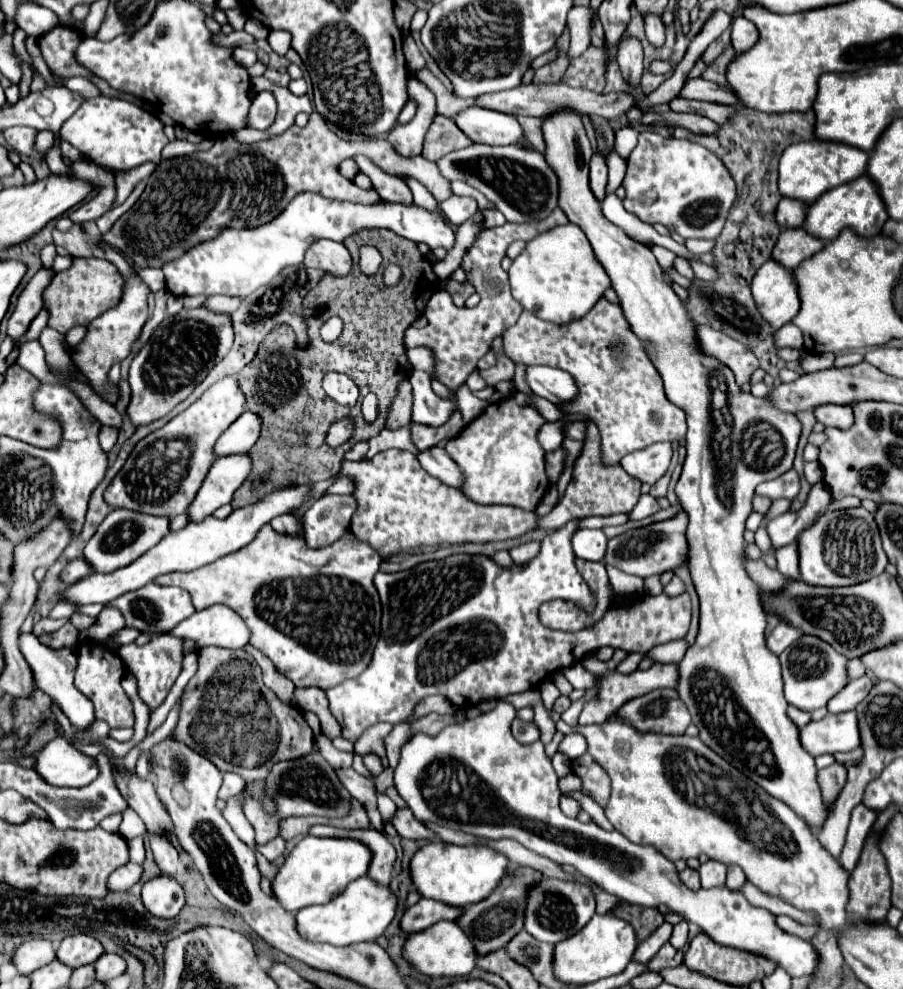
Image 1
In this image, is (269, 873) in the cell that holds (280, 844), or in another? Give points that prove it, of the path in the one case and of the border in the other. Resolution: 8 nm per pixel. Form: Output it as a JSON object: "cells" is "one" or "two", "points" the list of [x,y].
{"cells":"two","points":[[255,847],[259,851],[259,854],[264,855],[264,857],[268,859],[268,861],[274,862]]}

